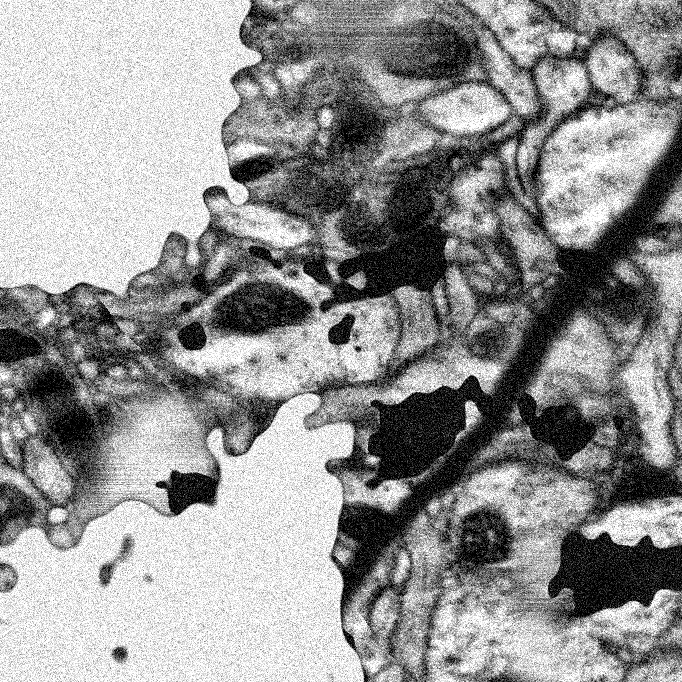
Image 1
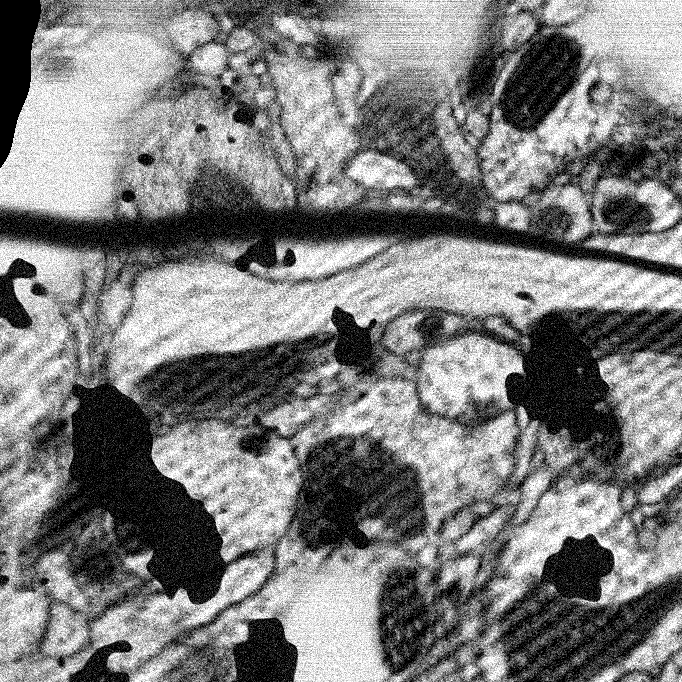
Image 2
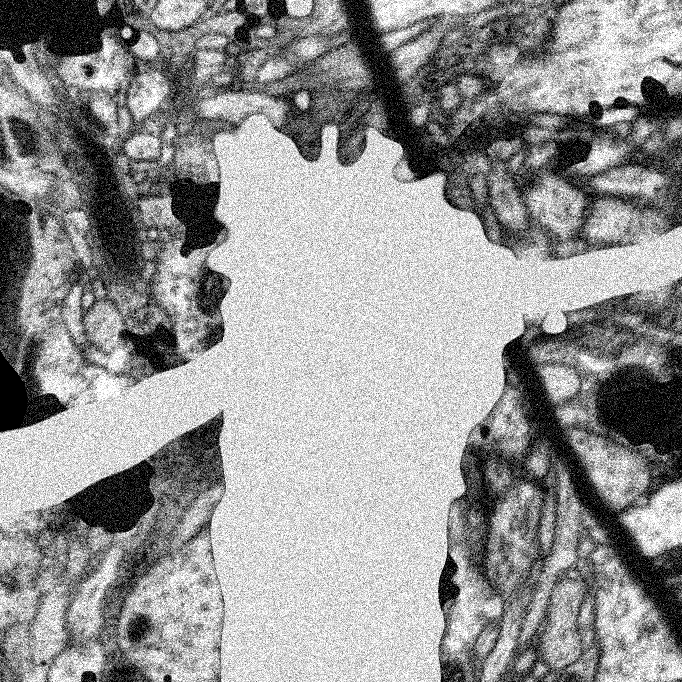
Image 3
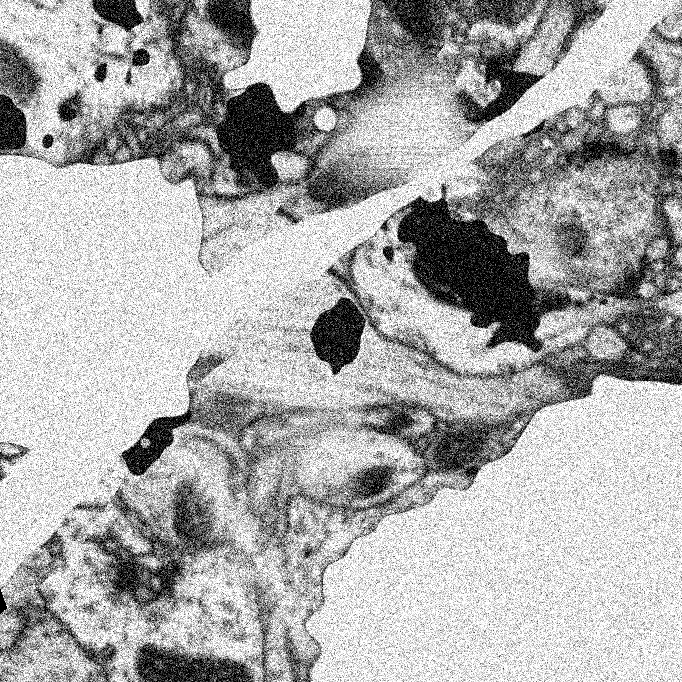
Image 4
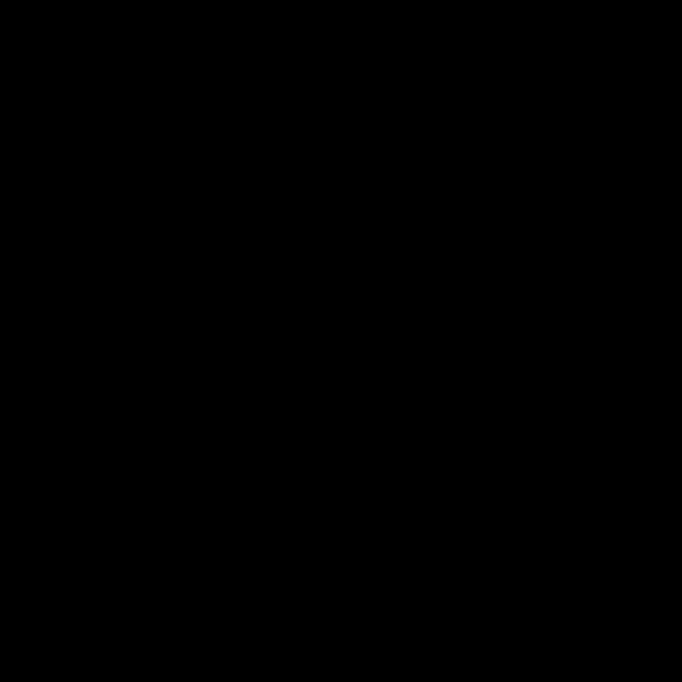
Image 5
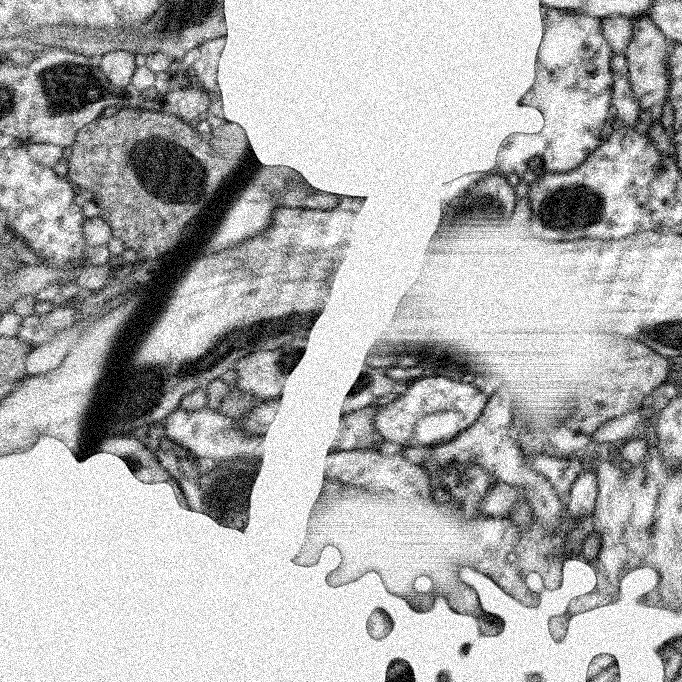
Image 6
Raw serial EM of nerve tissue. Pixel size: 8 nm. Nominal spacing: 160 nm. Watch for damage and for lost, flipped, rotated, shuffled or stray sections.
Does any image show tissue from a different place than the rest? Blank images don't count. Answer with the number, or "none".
none

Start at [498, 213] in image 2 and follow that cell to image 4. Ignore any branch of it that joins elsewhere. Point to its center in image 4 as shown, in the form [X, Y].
[283, 164]

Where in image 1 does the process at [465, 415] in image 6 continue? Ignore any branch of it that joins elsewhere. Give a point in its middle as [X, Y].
[372, 512]

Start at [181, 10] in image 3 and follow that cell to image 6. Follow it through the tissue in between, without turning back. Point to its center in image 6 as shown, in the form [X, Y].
[122, 68]

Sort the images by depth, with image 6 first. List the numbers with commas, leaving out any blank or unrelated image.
6, 2, 4, 1, 3

